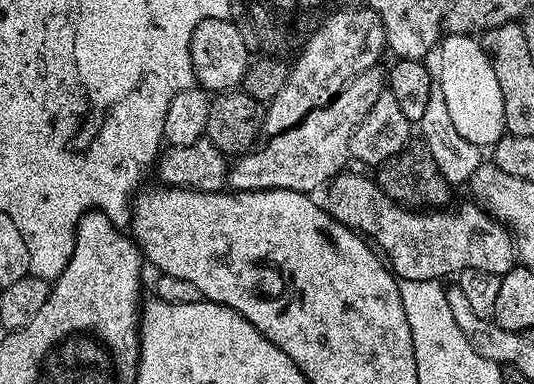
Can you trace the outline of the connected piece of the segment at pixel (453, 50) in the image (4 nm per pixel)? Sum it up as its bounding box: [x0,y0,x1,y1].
[436,35,507,149]

